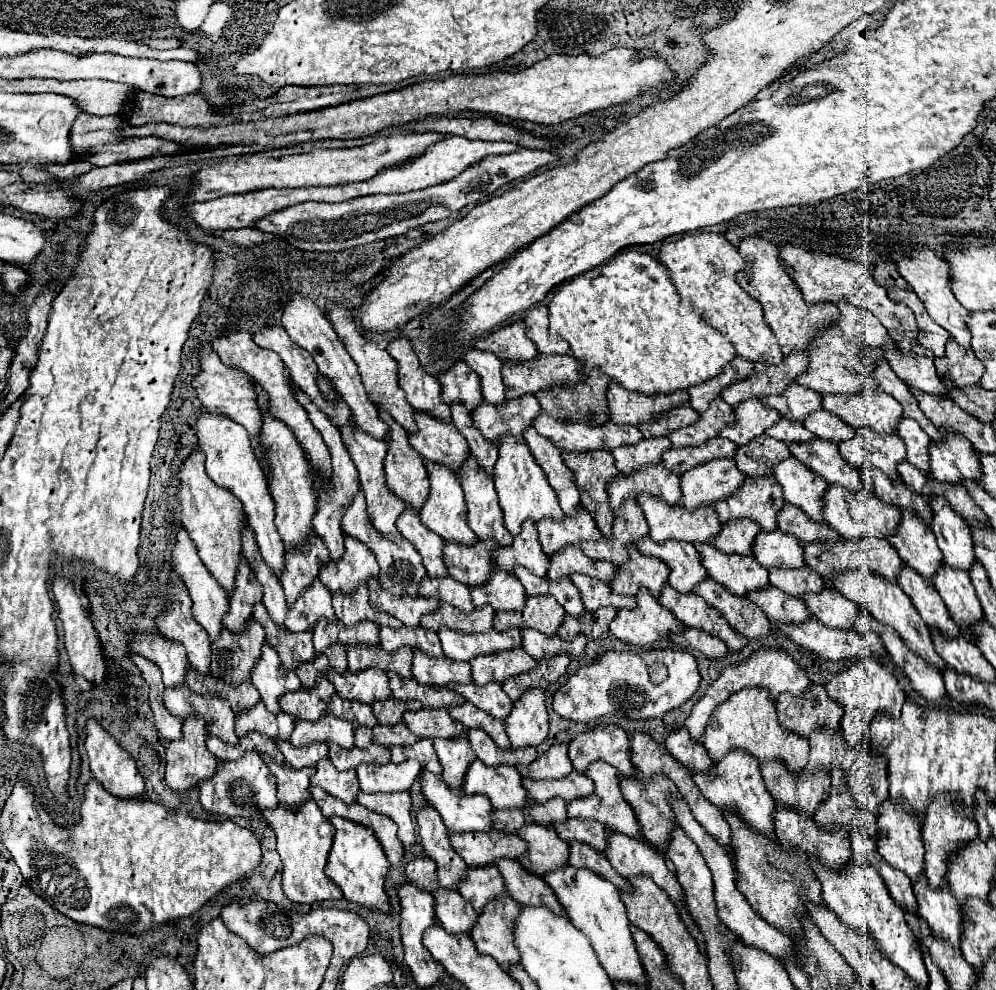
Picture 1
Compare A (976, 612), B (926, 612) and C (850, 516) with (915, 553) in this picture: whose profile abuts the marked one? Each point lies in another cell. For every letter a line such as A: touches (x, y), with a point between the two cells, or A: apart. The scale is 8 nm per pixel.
A: touches (937, 572)
B: touches (918, 573)
C: touches (898, 525)

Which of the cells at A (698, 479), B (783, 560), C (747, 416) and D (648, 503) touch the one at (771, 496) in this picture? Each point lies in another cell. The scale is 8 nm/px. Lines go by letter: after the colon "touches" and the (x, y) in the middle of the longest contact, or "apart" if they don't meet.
A: touches (731, 495)
B: touches (770, 531)
C: apart
D: touches (717, 515)

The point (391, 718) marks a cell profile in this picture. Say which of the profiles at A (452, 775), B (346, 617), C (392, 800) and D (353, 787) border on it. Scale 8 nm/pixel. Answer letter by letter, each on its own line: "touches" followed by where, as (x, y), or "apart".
A: apart
B: apart
C: apart
D: apart

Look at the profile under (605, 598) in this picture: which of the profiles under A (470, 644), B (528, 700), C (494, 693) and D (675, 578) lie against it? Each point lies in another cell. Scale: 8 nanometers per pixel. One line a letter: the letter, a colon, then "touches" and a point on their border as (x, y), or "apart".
A: apart
B: apart
C: apart
D: apart

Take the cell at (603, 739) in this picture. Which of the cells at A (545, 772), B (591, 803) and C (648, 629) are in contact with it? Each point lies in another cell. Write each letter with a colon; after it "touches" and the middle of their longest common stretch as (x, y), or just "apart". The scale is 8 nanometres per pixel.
A: touches (570, 759)
B: touches (605, 763)
C: apart

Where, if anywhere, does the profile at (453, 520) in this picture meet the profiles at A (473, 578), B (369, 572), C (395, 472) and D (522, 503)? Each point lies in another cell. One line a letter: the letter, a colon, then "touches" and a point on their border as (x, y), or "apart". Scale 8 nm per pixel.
A: touches (462, 543)
B: apart
C: touches (429, 486)
D: apart

